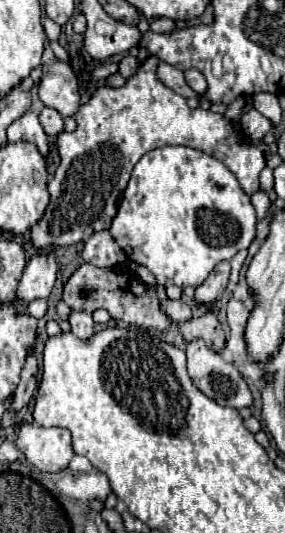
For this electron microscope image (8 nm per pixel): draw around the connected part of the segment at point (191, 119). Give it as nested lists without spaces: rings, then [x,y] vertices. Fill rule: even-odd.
[[[151,55],[123,87],[99,87],[77,111],[77,129],[57,137],[61,165],[57,167],[53,181],[49,181],[51,201],[41,221],[31,229],[31,245],[37,251],[59,245],[75,245],[97,231],[109,229],[117,213],[113,203],[117,203],[125,191],[131,169],[145,153],[163,145],[187,145],[211,155],[219,153],[215,157],[229,165],[229,171],[237,177],[247,195],[253,195],[259,189],[259,173],[265,167],[265,155],[249,143],[225,115],[211,113],[201,107],[189,109],[181,95],[157,79],[159,63],[161,61]],[[149,103],[157,105],[149,111]],[[121,139],[131,141],[135,147],[123,149]],[[117,151],[121,161],[117,161]]]

